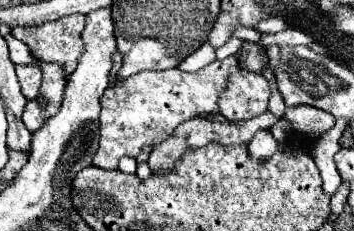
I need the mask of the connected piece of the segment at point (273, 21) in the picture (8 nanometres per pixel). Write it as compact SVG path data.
M271 17L271 19L263 19L263 23L259 23L255 29L257 31L263 31L263 33L277 33L277 31L295 29L295 27L293 25L287 25L287 21L283 17Z

